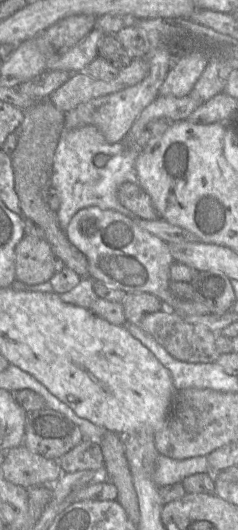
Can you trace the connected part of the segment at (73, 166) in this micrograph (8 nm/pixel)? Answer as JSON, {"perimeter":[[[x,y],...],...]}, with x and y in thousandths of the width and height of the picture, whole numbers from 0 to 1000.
{"perimeter":[[[387,236],[261,247],[231,287],[218,353],[252,372],[252,391],[235,400],[244,421],[277,436],[303,409],[336,396],[378,389],[487,396],[550,413],[592,413],[525,392],[496,375],[492,360],[525,343],[576,343],[567,306],[588,287],[580,279],[538,281],[513,264],[458,270],[437,255]]]}

